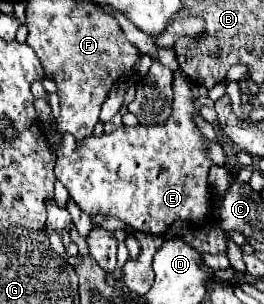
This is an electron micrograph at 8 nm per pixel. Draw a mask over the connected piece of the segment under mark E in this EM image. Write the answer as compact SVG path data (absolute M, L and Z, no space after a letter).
M180 70L174 72L174 90L176 90L176 94L174 94L174 102L172 102L172 114L170 114L170 118L168 118L164 124L156 124L156 126L142 126L142 124L138 124L138 126L122 126L122 128L118 128L118 130L110 132L110 134L102 134L102 136L94 136L94 134L92 134L92 136L82 138L82 140L76 140L76 138L70 136L68 132L62 134L62 142L60 142L60 146L56 148L56 168L54 168L54 174L56 174L56 178L68 188L72 200L74 200L84 212L88 212L90 216L116 216L116 218L124 220L126 224L130 224L134 230L140 230L140 232L146 232L146 234L166 234L168 226L170 226L174 220L188 220L188 222L194 222L194 224L204 224L204 222L206 222L208 212L212 212L212 202L210 202L210 196L208 196L208 180L206 180L212 162L206 158L206 148L204 148L204 144L202 144L202 134L200 134L200 130L196 128L196 124L192 122L192 116L194 116L198 110L196 110L194 104L192 104L190 84L192 84L192 82L190 82L190 78L188 78L184 72L180 72Z

